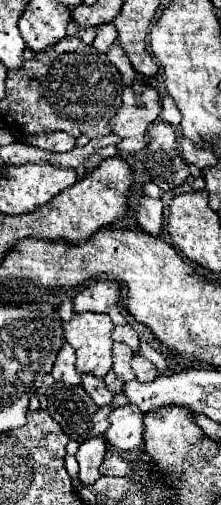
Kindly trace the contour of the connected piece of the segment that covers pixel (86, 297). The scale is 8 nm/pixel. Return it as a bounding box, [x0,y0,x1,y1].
[75,280,127,326]

